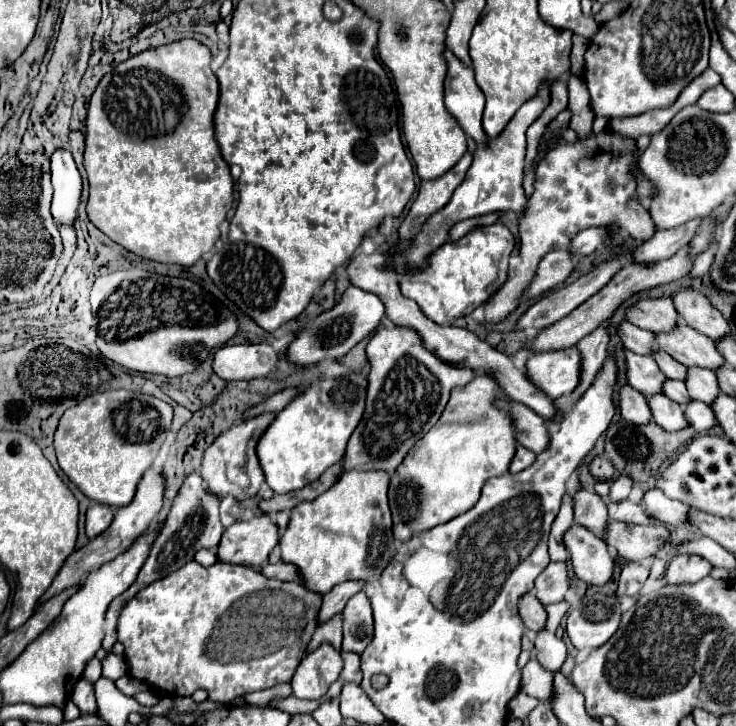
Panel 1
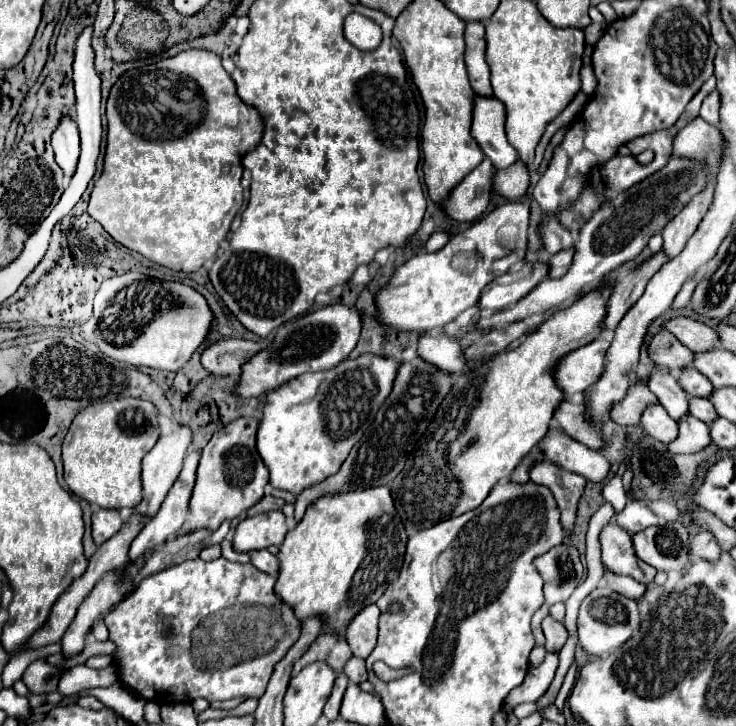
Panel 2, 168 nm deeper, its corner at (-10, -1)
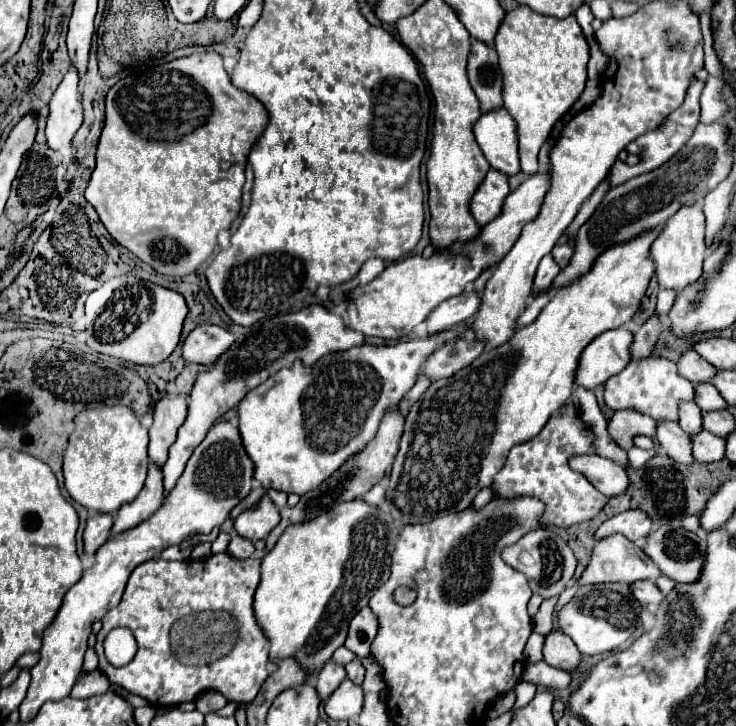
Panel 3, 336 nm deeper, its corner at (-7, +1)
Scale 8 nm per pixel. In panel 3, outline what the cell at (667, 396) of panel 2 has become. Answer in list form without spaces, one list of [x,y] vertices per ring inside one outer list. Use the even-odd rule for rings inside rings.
[[[680,402],[678,424],[686,434],[694,434],[702,430],[702,416],[700,416],[700,408],[696,406],[696,402]]]

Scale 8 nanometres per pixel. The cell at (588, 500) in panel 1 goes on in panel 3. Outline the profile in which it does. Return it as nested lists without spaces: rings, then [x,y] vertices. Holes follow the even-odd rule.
[[[612,534],[612,538],[602,538],[596,542],[592,550],[592,560],[586,566],[578,584],[604,584],[604,582],[626,582],[632,584],[636,580],[656,580],[660,576],[658,566],[634,544],[628,542],[622,534]]]

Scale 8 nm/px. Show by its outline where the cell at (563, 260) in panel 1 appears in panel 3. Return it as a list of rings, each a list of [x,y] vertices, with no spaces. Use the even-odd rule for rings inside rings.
[[[472,288],[464,290],[464,294],[456,298],[448,298],[426,320],[428,334],[438,334],[450,330],[452,326],[458,326],[464,320],[472,320],[478,308],[480,308],[480,294]]]

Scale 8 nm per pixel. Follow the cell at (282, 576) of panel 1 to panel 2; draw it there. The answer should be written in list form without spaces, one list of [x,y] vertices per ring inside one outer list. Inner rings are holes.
[[[251,550],[249,556],[251,556],[251,564],[255,568],[259,568],[259,570],[269,572],[269,574],[275,576],[279,562],[277,562],[277,558],[271,552],[267,552],[267,550]]]

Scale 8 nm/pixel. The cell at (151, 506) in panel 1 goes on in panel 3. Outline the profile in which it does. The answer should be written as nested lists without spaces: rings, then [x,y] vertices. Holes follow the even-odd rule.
[[[166,394],[156,406],[154,406],[154,424],[150,426],[150,444],[148,444],[148,456],[150,462],[156,466],[164,466],[168,460],[168,450],[172,442],[176,442],[176,430],[180,428],[180,422],[188,416],[188,400],[184,394],[170,396]]]

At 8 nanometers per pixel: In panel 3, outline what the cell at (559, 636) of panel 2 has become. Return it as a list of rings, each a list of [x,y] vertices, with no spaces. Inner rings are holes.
[[[554,630],[544,640],[544,662],[548,662],[554,668],[570,672],[578,666],[580,652],[568,636]]]

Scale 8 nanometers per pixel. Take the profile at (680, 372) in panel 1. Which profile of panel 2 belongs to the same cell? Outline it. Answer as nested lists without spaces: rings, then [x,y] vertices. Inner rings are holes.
[[[687,368],[687,372],[679,374],[679,384],[683,386],[683,390],[689,396],[697,396],[697,398],[709,398],[713,394],[713,386],[711,382],[699,374],[695,368]]]

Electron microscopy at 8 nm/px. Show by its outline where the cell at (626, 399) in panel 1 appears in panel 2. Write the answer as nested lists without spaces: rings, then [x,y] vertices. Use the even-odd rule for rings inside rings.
[[[655,404],[655,408],[647,408],[643,412],[641,424],[643,424],[645,432],[651,438],[655,438],[655,440],[659,440],[663,444],[671,444],[677,438],[677,434],[679,434],[677,422],[671,420],[671,416],[659,404]]]

